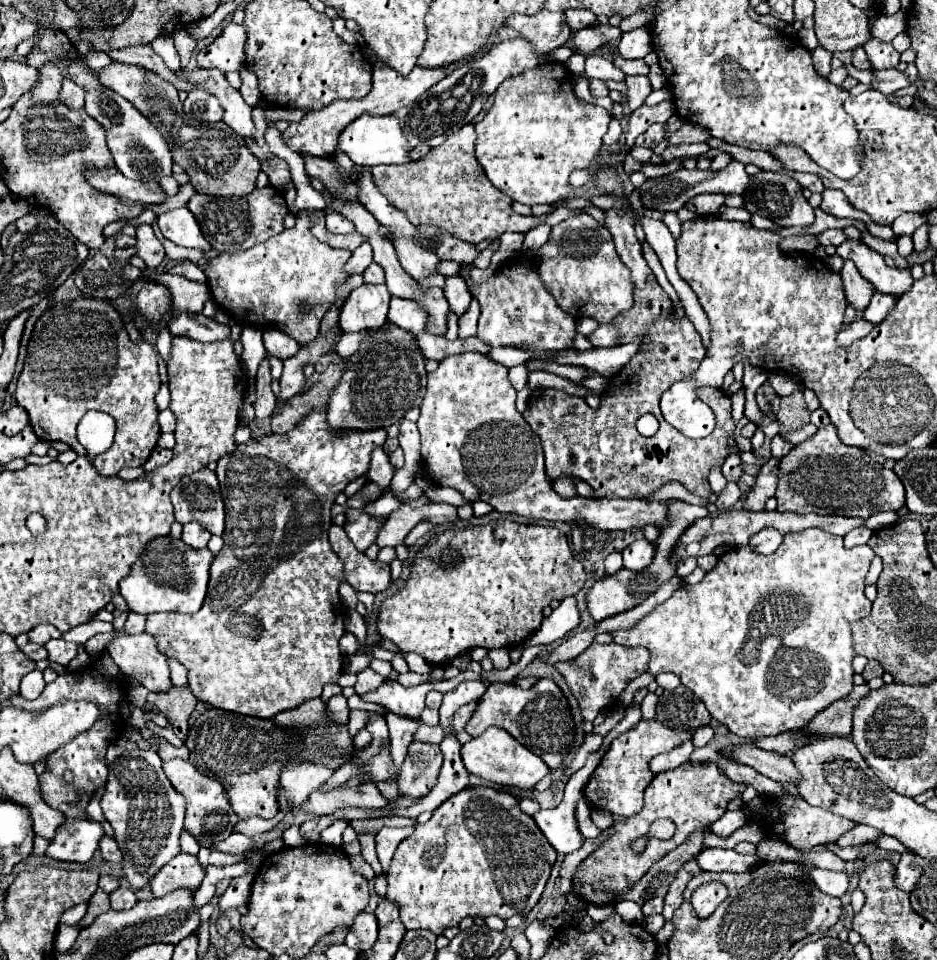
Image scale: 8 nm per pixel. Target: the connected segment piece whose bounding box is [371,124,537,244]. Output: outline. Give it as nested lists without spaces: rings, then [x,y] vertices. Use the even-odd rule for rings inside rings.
[[[473,124],[461,128],[415,162],[373,166],[371,174],[375,186],[395,208],[405,212],[411,224],[435,224],[471,244],[495,240],[503,232],[527,232],[537,224],[535,216],[527,218],[513,212],[513,200],[497,192],[497,188],[485,180],[485,172],[481,172],[481,164],[477,164],[475,158]]]

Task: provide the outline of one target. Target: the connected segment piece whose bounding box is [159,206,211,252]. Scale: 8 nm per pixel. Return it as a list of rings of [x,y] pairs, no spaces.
[[[175,208],[159,216],[159,228],[163,236],[185,248],[199,248],[203,252],[211,250],[211,244],[203,238],[201,228],[189,208]]]

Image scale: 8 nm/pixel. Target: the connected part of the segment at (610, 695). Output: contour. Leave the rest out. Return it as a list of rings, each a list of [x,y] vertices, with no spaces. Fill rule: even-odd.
[[[591,644],[581,656],[573,658],[573,662],[557,662],[557,672],[565,678],[569,690],[579,702],[583,720],[593,722],[595,716],[613,706],[619,694],[627,688],[631,680],[635,680],[639,674],[647,672],[649,668],[649,650],[647,648],[625,648],[619,644]]]

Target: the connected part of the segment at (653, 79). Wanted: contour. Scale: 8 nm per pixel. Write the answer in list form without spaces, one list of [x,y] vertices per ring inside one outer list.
[[[654,64],[650,66],[648,78],[650,80],[653,91],[659,90],[667,84],[667,80],[659,64]]]

